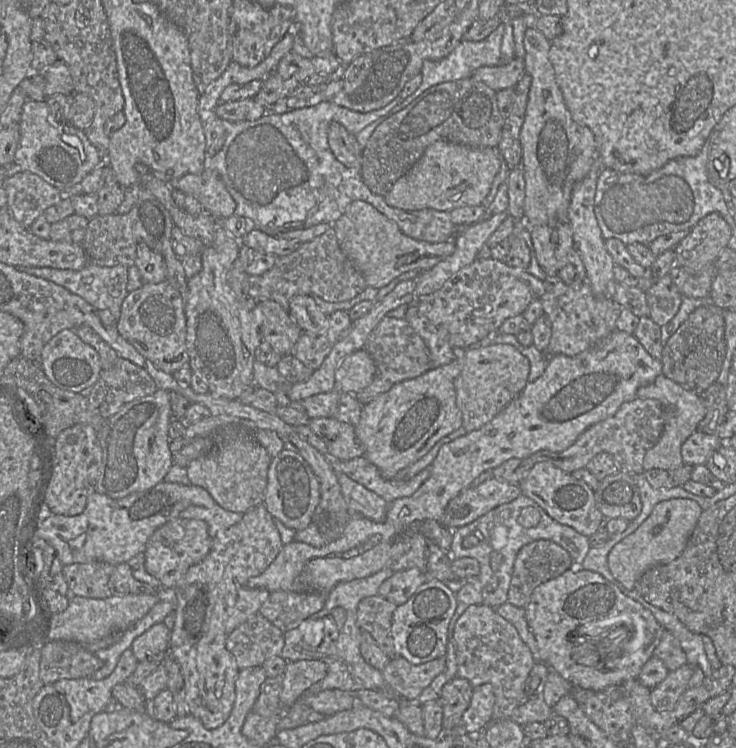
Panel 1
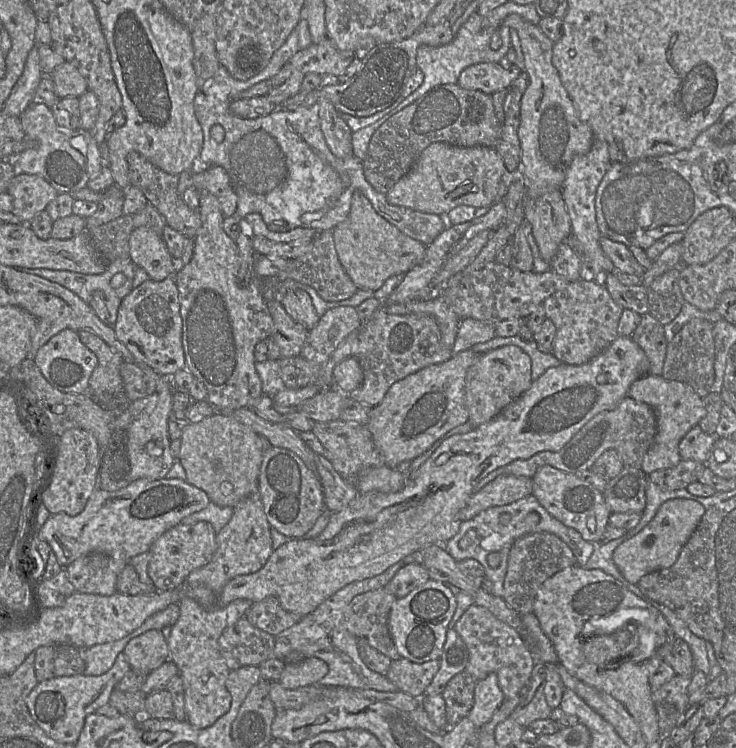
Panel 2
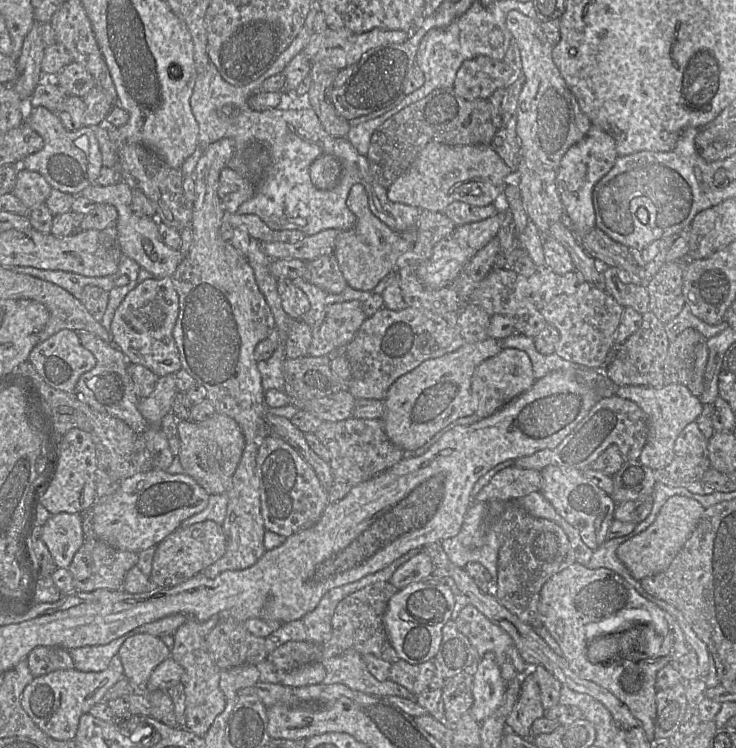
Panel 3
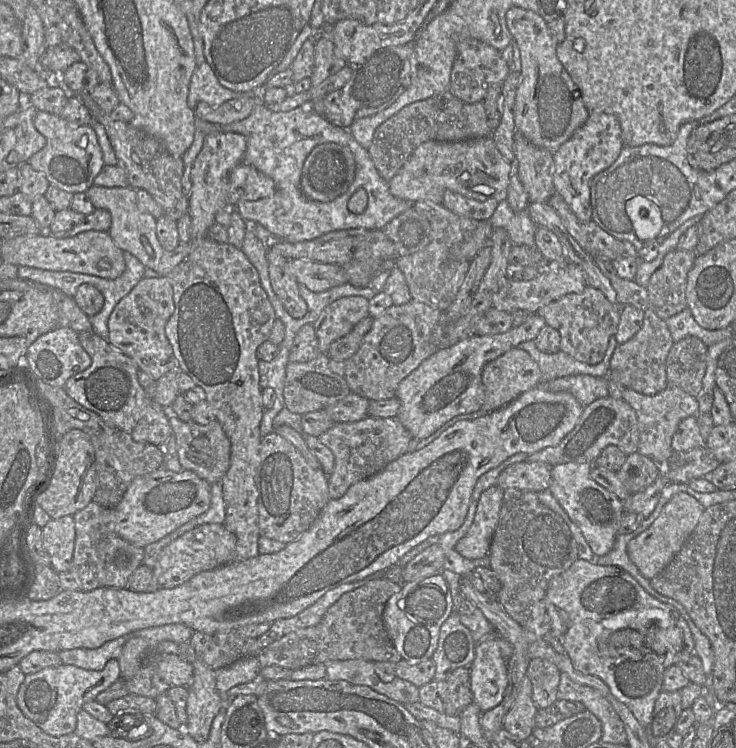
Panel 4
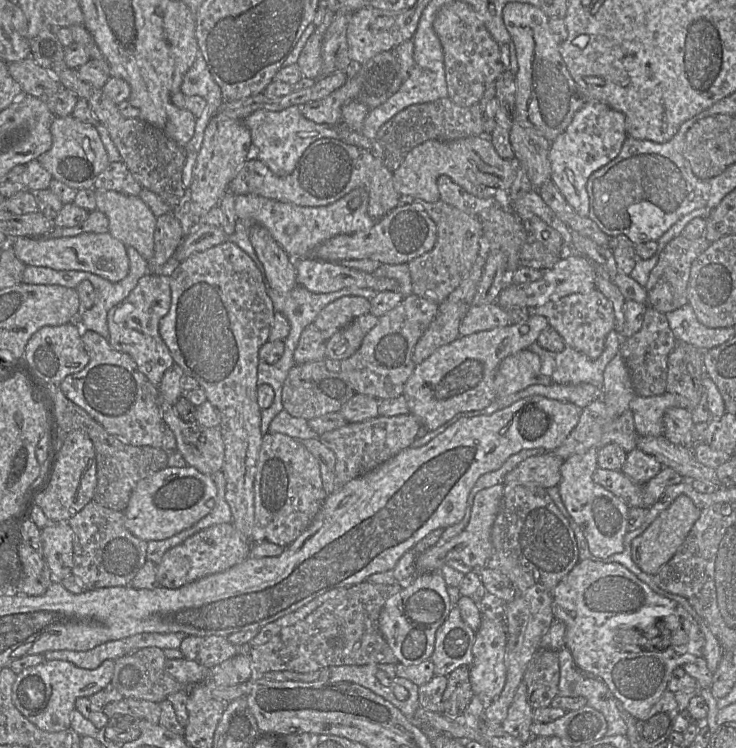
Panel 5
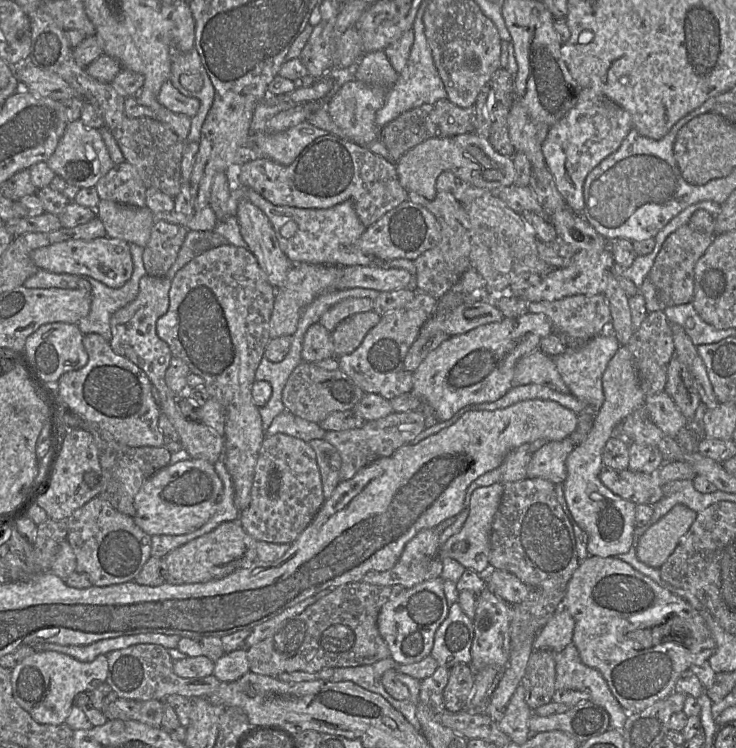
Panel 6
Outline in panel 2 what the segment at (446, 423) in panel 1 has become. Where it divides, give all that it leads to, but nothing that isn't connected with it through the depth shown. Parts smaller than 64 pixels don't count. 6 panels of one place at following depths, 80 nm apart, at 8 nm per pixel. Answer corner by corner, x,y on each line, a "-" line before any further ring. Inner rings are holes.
467,349
444,362
426,366
395,382
383,400
371,408
366,426
386,465
404,467
442,435
468,421
465,380
469,367
478,356
472,349

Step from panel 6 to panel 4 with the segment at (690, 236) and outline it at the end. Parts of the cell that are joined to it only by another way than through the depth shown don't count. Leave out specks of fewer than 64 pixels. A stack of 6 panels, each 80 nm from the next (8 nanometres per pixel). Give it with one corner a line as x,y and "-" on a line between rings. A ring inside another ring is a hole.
674,249
651,275
646,287
648,308
661,319
666,320
687,307
687,277
696,256
695,250

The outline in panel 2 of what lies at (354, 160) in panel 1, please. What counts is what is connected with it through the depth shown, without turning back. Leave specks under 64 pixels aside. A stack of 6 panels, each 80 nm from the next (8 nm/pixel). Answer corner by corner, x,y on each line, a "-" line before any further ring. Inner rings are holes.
328,100
318,103
320,125
330,151
338,158
353,155
352,130

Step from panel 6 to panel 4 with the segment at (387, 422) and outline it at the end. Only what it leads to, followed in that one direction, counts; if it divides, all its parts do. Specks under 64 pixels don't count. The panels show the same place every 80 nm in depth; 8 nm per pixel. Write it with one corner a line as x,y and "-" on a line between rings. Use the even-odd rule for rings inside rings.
366,416
355,422
336,422
318,439
334,455
334,468
328,476
328,491
331,499
337,499
343,496
351,485
374,475
388,463
408,452
413,437
397,416

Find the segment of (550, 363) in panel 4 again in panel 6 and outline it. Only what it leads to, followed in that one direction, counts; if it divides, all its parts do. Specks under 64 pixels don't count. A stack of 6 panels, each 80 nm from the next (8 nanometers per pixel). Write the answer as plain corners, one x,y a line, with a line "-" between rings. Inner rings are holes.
606,330
588,341
583,346
569,347
555,357
552,357
558,372
570,390
570,393
586,404
586,410
597,412
603,404
604,393
602,387
602,375
607,364
620,347
611,330

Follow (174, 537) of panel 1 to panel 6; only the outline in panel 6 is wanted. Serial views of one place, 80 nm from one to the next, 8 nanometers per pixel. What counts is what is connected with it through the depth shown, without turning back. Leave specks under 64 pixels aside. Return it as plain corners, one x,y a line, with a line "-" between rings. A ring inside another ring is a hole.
238,521
219,524
212,531
172,550
163,559
162,574
174,585
202,583
227,576
257,560
257,540
251,537

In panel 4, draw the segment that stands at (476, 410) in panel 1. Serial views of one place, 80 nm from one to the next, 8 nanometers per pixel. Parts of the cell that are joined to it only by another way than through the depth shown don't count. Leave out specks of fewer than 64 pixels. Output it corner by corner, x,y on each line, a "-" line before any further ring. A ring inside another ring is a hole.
513,348
485,364
482,383
485,393
482,409
493,412
543,381
540,368
529,353

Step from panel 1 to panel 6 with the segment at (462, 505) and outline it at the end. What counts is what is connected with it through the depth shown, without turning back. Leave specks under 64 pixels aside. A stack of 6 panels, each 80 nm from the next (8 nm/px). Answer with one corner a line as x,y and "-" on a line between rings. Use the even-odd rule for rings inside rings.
570,437
546,441
533,453
527,467
527,478
543,478
554,484
563,483
567,477
566,459
575,446

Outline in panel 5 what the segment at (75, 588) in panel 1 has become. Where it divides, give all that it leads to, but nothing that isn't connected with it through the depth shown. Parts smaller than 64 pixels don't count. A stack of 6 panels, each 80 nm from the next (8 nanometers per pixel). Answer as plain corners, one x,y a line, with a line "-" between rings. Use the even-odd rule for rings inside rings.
91,500
68,520
73,530
72,574
80,579
86,590
128,586
146,562
147,542
125,527
123,511
116,511

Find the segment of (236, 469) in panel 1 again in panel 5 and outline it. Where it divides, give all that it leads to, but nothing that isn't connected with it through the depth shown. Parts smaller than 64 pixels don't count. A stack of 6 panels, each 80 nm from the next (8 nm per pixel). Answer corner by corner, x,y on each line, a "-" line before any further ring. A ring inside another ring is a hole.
159,391
159,397
158,397
158,405
160,407
160,412
161,412
161,416
162,416
162,419
164,421
164,423
169,426
169,428
173,431
174,435
175,435
175,438
176,438
176,448
177,448
177,451
180,452
183,456
183,458
185,459
187,465
189,466
192,466
192,467
195,467
197,470
199,470
200,472
204,473
204,474
207,474
207,475
213,475
215,472
219,471
222,469
223,467
223,463
224,463
224,441
223,441
223,438
222,438
222,434
221,434
221,431
220,431
220,428
219,427
204,427
202,425
200,425
199,423
197,423
196,421
195,422
186,422
184,421
182,418
180,418
180,416
176,413
175,409
174,409
174,405
166,402
165,400
163,400
160,396
160,391

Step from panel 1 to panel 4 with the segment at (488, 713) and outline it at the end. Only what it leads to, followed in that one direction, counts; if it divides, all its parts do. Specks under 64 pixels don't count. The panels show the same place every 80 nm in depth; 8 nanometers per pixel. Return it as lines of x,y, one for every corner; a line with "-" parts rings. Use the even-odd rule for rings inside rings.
498,634
477,643
470,668
470,689
482,712
499,705
508,686
508,664
499,647

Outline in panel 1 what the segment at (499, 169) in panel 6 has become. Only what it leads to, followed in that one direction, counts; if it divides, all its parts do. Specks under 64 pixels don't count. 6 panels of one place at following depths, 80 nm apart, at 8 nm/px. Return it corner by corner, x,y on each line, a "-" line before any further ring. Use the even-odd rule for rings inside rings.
438,140
385,195
386,203
403,210
435,209
449,212
462,206
478,206
489,193
500,160
491,147
470,147

